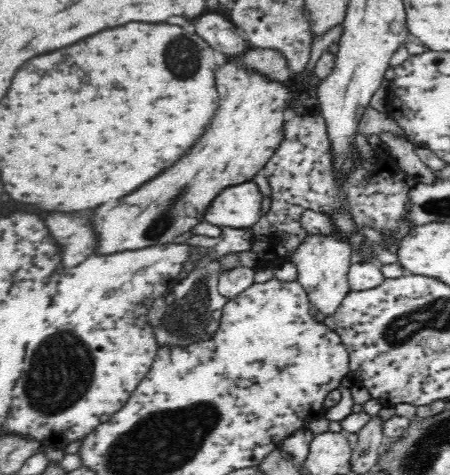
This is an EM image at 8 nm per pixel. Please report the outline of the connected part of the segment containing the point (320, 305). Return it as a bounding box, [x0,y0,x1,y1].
[287,207,361,316]

